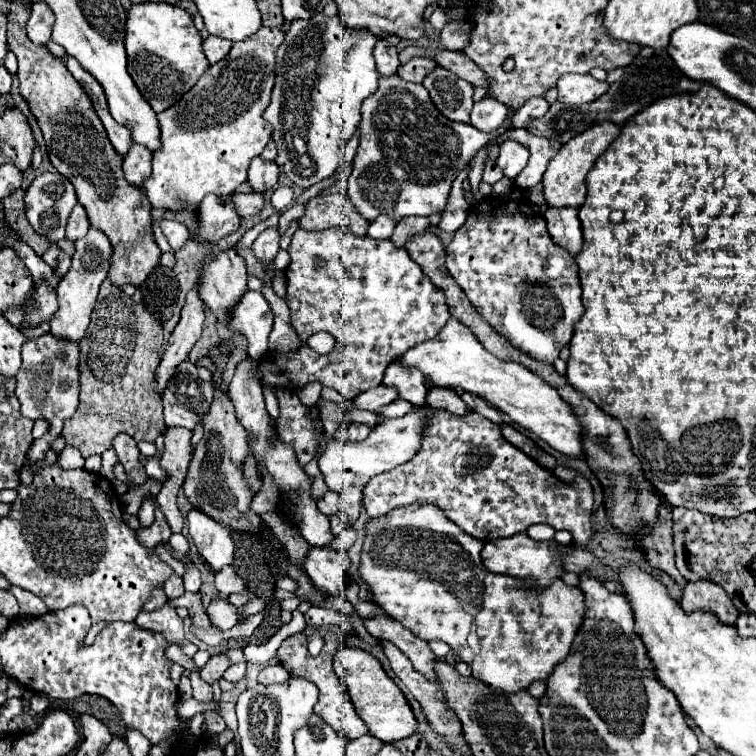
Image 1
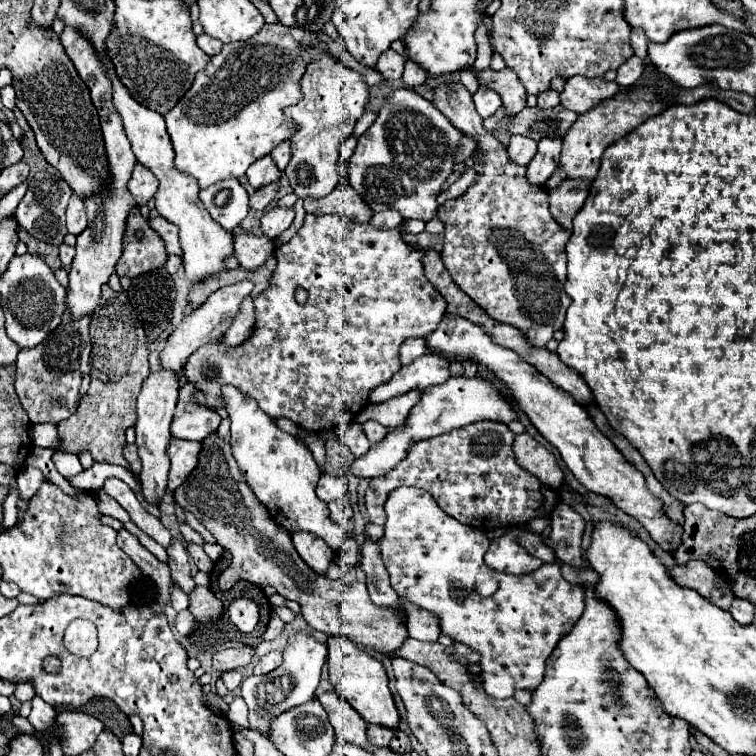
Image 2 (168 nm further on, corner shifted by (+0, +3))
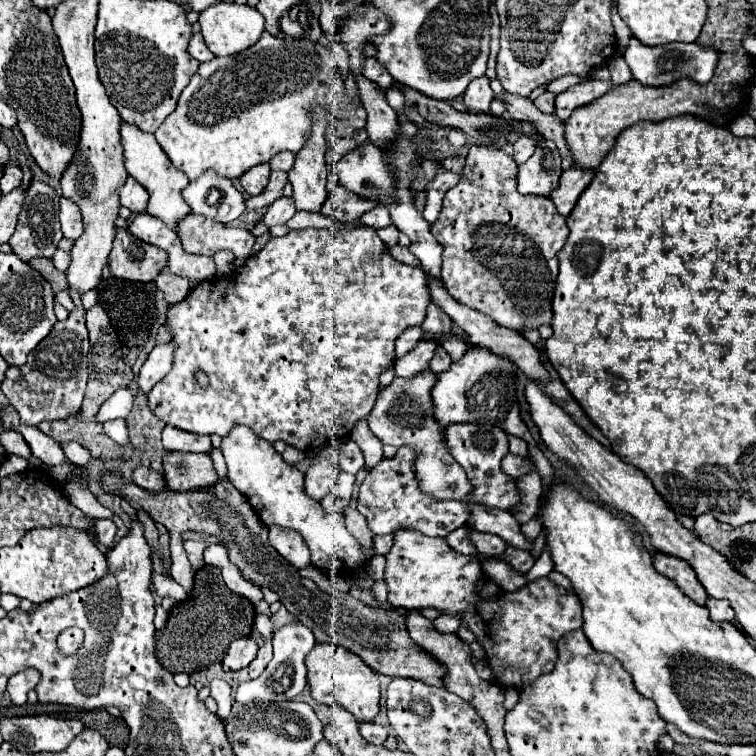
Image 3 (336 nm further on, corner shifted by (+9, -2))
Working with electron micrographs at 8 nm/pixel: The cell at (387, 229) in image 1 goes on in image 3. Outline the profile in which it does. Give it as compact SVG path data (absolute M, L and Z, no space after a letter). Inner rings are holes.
M376 206L376 208L372 208L370 212L366 212L366 214L362 216L362 222L364 222L366 226L370 226L370 228L386 228L386 226L392 224L390 214L388 214L388 210L386 210L384 206Z

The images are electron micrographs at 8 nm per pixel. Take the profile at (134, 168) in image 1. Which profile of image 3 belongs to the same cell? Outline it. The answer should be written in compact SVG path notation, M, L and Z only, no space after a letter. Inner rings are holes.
M128 178L120 190L120 204L126 206L132 214L146 212L146 206L148 206L146 188L142 184L138 184L134 178Z

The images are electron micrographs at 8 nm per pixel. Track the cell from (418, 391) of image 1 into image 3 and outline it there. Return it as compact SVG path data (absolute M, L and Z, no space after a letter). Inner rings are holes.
M410 326L406 328L398 340L396 340L396 358L402 358L406 352L410 352L418 342L422 340L422 328L420 326Z

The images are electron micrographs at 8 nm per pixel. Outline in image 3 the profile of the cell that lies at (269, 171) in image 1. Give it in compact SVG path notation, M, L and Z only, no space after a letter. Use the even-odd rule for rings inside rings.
M258 164L240 176L240 184L250 196L258 196L264 192L264 188L268 184L268 174L270 174L270 166Z

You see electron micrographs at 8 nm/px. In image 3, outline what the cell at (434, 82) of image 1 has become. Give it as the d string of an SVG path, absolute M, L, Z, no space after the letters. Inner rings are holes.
M488 146L470 148L462 180L446 192L440 218L432 226L432 234L444 248L442 278L446 290L454 300L490 316L498 326L516 332L550 324L552 296L558 276L556 252L564 246L568 238L568 226L550 198L518 194L516 162L504 150Z

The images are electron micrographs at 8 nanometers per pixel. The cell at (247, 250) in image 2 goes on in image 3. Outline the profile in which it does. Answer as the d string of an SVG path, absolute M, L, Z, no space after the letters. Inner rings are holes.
M194 212L178 222L176 234L184 252L194 256L214 256L218 250L232 250L236 258L246 258L254 246L254 236L248 230L224 226Z

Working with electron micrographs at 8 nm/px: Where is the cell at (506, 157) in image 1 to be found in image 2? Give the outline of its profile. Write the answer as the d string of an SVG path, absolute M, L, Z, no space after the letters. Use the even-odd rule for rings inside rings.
M511 135L509 145L507 145L507 153L509 159L517 165L527 165L531 161L531 157L537 151L537 143L533 139L527 139L523 135Z

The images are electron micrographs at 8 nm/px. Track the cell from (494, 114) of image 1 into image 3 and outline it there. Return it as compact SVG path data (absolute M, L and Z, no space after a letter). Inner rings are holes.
M486 76L472 80L464 94L464 104L474 112L488 112L492 100L494 100L494 92L492 92L490 80Z

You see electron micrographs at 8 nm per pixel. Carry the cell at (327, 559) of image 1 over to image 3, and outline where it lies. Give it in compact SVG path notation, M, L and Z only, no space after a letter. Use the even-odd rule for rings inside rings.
M270 526L268 540L276 548L276 552L286 558L292 566L304 568L306 564L310 564L310 550L304 546L304 540L298 532L282 526Z

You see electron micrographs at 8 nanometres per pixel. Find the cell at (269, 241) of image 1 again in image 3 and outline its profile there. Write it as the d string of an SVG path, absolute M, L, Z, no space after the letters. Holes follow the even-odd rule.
M278 198L274 204L268 206L268 212L264 216L264 224L266 226L276 226L276 224L286 224L292 216L296 214L296 208L294 208L294 200L292 198Z

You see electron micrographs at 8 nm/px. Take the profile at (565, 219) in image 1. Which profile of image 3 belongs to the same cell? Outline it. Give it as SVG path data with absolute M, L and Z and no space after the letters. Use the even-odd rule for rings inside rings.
M572 166L572 168L568 168L568 170L562 172L560 184L552 192L552 196L550 196L562 216L568 216L572 212L576 200L588 188L588 184L592 182L592 178L594 178L594 170L580 168L580 166Z

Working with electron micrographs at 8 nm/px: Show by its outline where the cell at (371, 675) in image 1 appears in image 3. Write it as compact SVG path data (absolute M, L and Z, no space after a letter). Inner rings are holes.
M318 642L306 656L306 668L308 668L308 686L312 690L312 698L324 704L336 704L360 718L360 722L372 722L378 714L378 702L380 702L380 680L378 674L374 674L360 656L352 654L350 650L338 646L338 644L326 644Z

